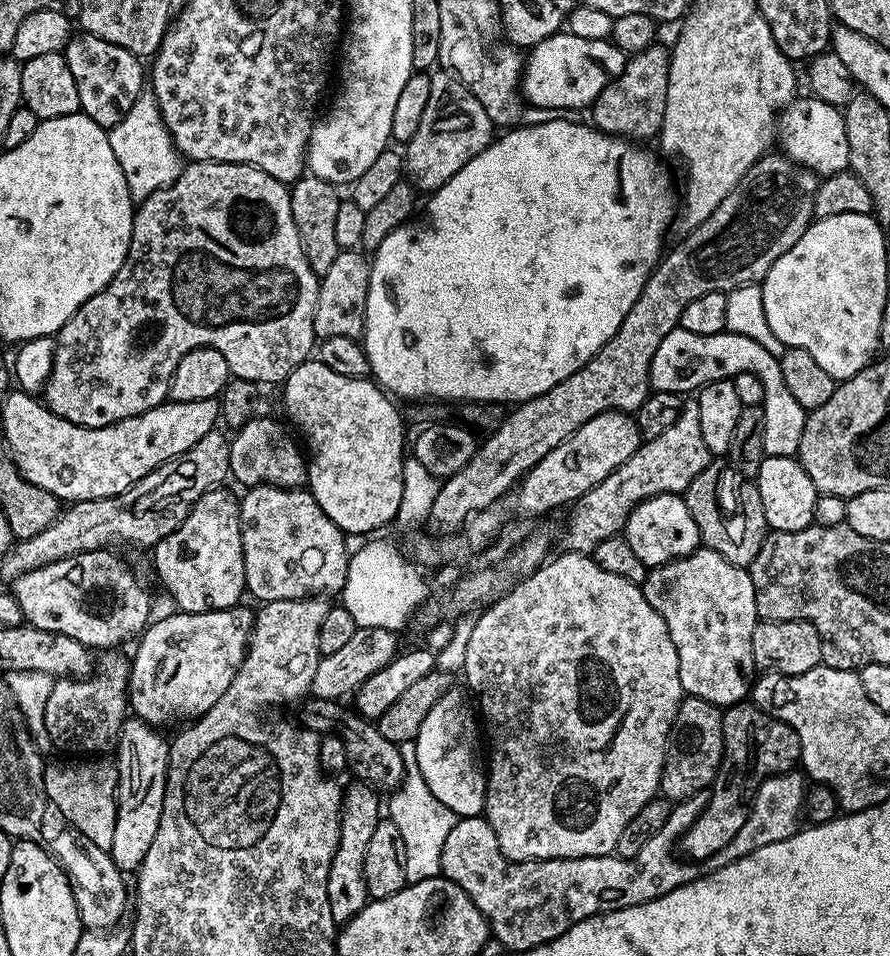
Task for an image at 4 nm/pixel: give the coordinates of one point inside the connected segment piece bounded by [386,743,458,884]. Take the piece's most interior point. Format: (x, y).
(424, 823)

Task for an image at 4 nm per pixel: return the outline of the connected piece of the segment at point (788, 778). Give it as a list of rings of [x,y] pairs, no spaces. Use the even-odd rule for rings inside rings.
[[[796,770],[779,772],[778,775],[763,780],[750,801],[746,826],[742,826],[742,830],[734,834],[734,842],[730,842],[730,846],[724,848],[723,859],[737,860],[739,856],[750,854],[762,846],[770,846],[770,842],[782,842],[800,831],[804,814],[805,787],[805,777]]]

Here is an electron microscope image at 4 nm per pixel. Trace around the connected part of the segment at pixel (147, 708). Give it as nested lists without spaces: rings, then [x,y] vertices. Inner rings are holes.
[[[237,606],[210,610],[209,612],[181,612],[173,611],[173,616],[164,616],[161,620],[153,619],[139,637],[140,645],[136,648],[135,656],[130,662],[130,675],[128,678],[128,703],[135,719],[145,724],[161,726],[168,720],[168,716],[176,716],[181,712],[188,718],[199,717],[234,682],[234,674],[242,666],[244,656],[248,652],[248,639],[252,637],[253,609]]]

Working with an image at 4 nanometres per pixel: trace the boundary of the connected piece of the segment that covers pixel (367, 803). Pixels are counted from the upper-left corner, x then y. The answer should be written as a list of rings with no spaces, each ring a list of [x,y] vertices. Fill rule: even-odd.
[[[352,782],[349,788],[345,787],[340,801],[340,837],[338,838],[338,850],[330,864],[330,874],[326,878],[326,898],[330,898],[330,914],[337,926],[350,922],[350,918],[357,916],[365,908],[370,899],[368,894],[368,879],[364,876],[364,863],[370,846],[370,838],[374,835],[374,826],[382,819],[381,793],[372,785],[363,782]]]

